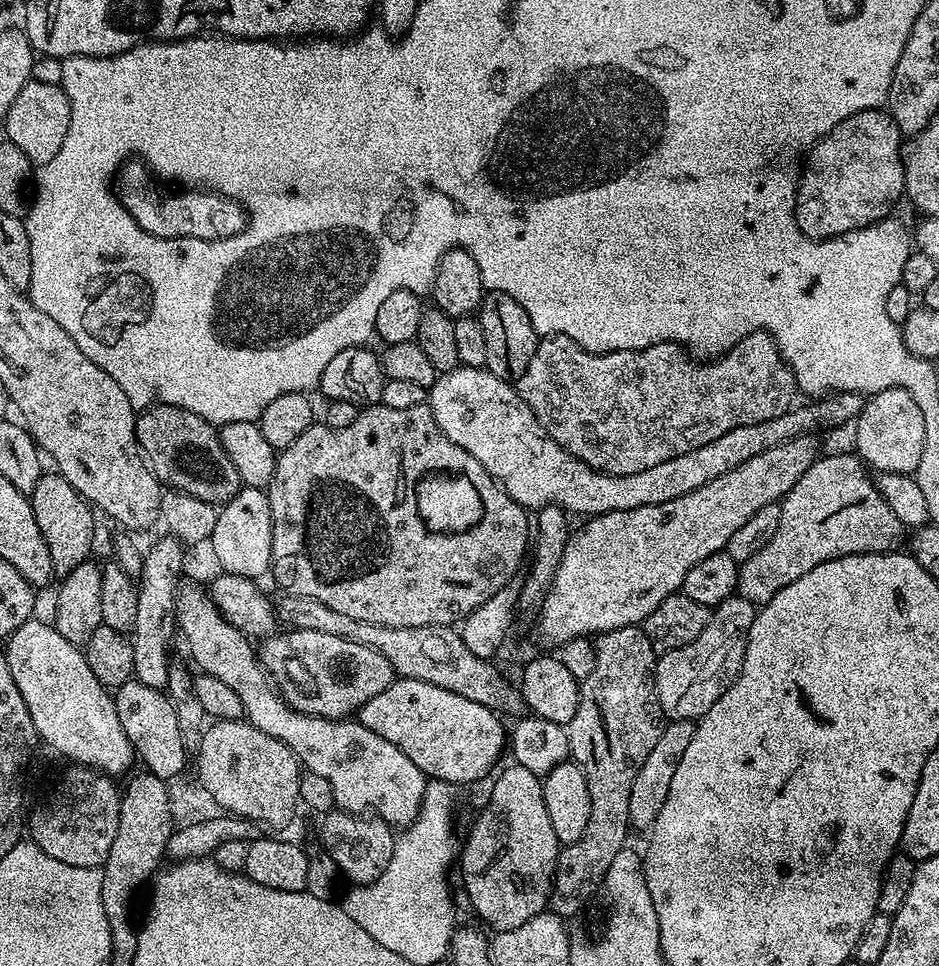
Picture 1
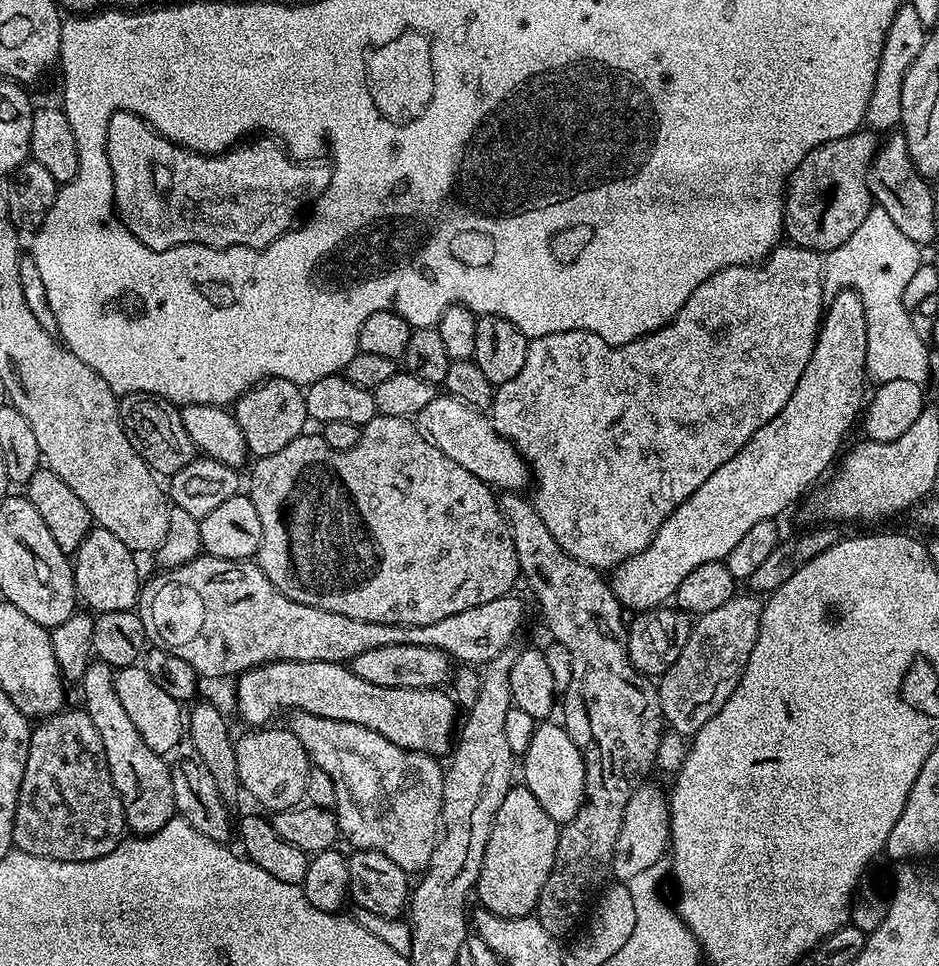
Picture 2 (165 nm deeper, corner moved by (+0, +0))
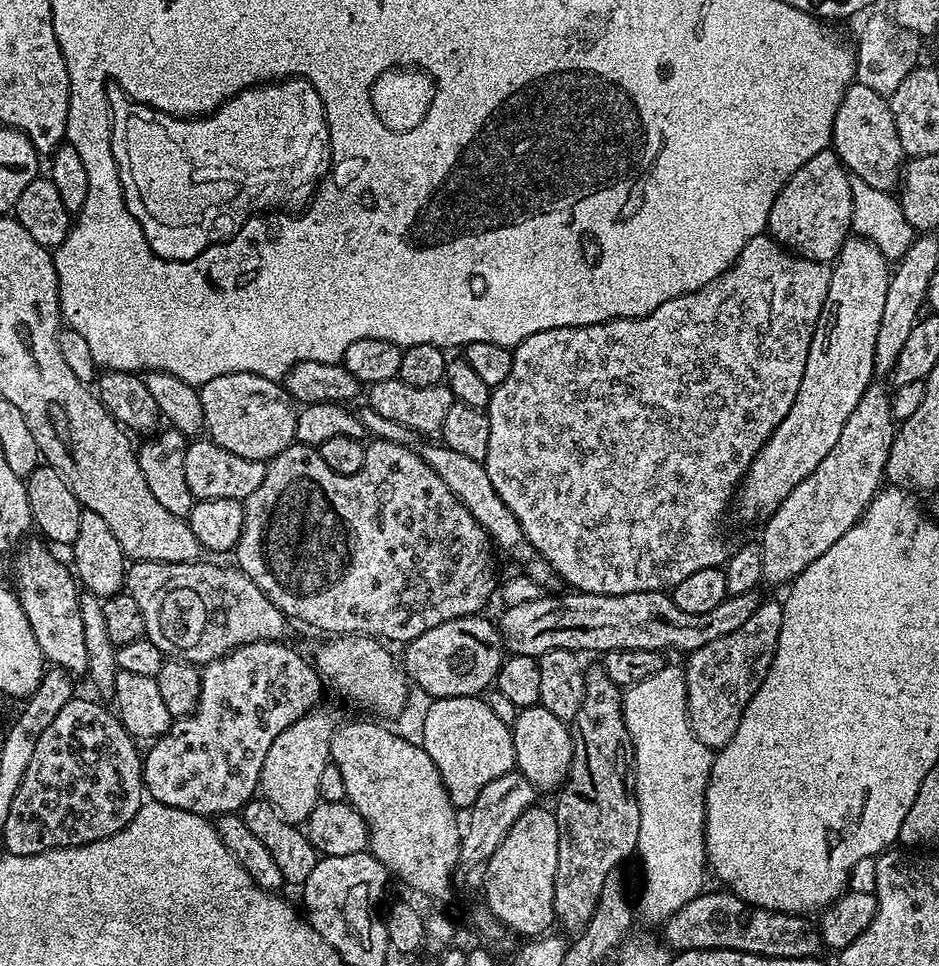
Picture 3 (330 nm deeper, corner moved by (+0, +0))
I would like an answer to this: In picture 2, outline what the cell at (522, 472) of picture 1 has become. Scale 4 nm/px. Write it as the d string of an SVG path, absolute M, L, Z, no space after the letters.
M437 394L414 420L432 444L438 446L442 454L446 454L446 458L454 458L458 466L470 470L470 474L474 474L474 478L478 478L483 484L505 492L520 492L524 487L529 487L528 463L511 440L497 434L491 419L481 409L472 408L453 396Z

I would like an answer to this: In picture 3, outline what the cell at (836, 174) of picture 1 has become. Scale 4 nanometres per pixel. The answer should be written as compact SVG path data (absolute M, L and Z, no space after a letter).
M825 150L814 154L782 186L774 206L770 206L767 235L787 251L806 260L835 261L842 246L850 239L854 222L850 218L850 173L836 153Z

